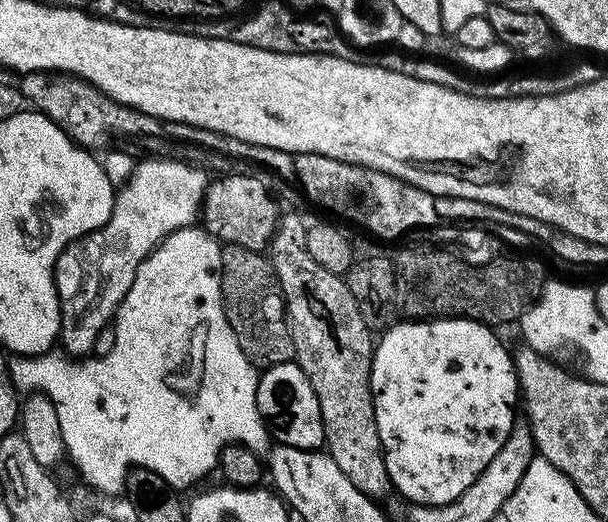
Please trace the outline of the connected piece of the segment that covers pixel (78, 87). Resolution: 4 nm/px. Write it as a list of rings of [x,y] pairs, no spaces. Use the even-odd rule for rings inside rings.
[[[58,72],[46,73],[44,78],[45,90],[33,103],[34,109],[47,118],[52,118],[77,145],[88,152],[106,151],[107,144],[113,140],[125,142],[129,138],[138,140],[160,133],[160,119],[114,102],[107,94],[103,94],[96,86],[89,85],[81,78]]]

